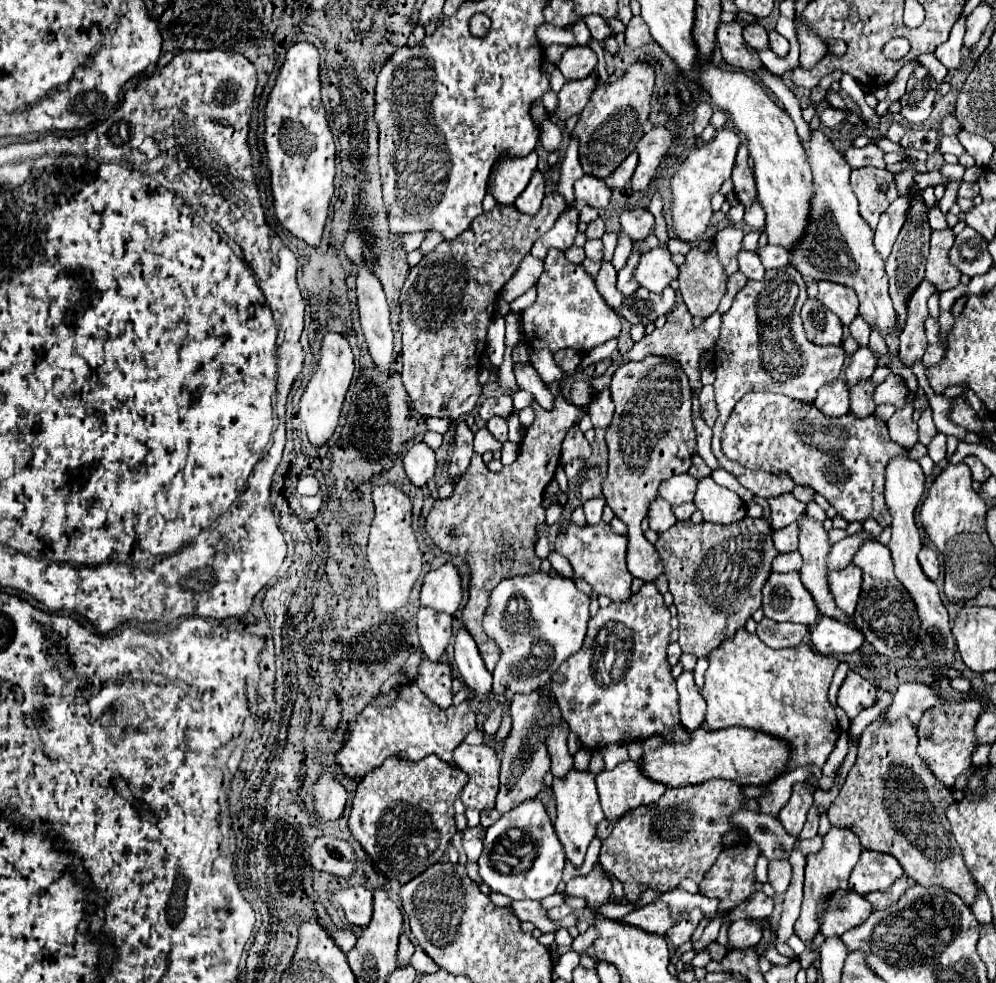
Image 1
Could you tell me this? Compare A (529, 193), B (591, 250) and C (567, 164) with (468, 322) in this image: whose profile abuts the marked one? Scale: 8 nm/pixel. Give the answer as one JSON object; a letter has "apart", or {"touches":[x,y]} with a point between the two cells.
{"A":{"touches":[529,213]},"B":"apart","C":{"touches":[562,197]}}

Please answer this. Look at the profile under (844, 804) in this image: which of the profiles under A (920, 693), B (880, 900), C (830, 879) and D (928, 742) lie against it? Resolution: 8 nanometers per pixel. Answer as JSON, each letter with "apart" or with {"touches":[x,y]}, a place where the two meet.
{"A":{"touches":[898,719]},"B":{"touches":[907,878]},"C":{"touches":[854,833]},"D":{"touches":[927,763]}}

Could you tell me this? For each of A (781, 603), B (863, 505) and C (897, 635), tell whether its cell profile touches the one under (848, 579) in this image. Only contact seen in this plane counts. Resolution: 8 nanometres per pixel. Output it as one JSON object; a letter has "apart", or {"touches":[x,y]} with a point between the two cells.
{"A":"apart","B":"apart","C":{"touches":[860,587]}}

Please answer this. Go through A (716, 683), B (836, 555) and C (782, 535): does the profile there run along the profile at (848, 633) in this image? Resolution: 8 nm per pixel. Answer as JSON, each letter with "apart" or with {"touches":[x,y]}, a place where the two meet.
{"A":{"touches":[820,651]},"B":"apart","C":"apart"}

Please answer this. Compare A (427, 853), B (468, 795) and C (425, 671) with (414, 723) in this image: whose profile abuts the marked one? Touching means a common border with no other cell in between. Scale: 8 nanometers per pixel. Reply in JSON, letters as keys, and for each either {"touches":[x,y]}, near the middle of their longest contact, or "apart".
{"A":{"touches":[408,759]},"B":{"touches":[453,751]},"C":{"touches":[428,698]}}

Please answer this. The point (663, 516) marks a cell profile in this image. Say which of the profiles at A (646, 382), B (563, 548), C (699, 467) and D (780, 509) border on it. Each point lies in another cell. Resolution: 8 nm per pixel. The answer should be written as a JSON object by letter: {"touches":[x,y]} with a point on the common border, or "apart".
{"A":{"touches":[648,505]},"B":"apart","C":"apart","D":"apart"}

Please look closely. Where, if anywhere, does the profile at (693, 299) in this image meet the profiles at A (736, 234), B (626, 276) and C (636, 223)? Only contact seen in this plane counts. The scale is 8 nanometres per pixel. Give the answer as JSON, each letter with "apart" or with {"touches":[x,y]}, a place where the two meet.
{"A":{"touches":[719,261]},"B":"apart","C":"apart"}

